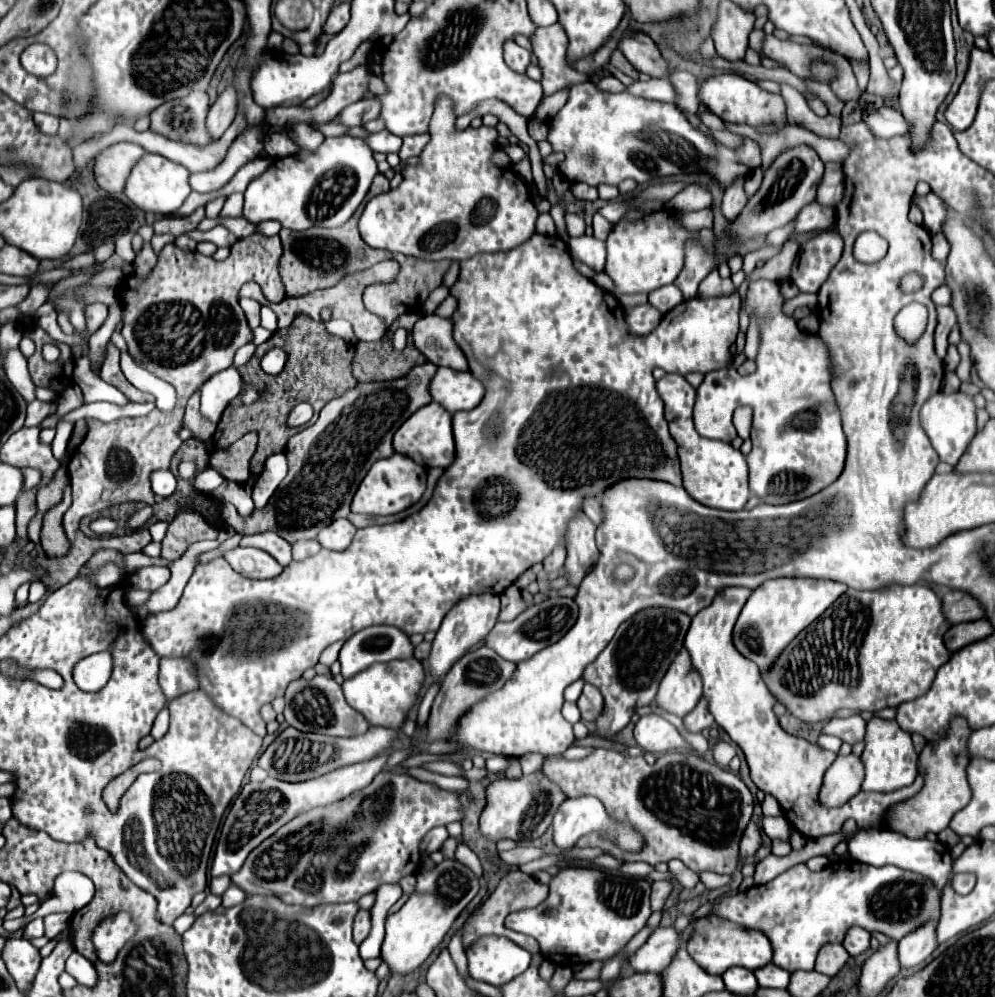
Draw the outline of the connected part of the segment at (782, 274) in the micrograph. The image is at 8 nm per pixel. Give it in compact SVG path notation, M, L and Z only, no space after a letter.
M787 241L783 251L779 255L775 255L773 259L769 259L761 269L755 269L751 279L769 279L769 281L775 281L775 283L781 283L781 281L789 281L789 273L791 273L791 265L797 257L797 251L799 251L799 245L795 241Z

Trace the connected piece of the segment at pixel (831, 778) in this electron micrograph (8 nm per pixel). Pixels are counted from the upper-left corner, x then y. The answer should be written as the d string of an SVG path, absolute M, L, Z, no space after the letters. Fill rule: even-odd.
M837 755L833 765L827 769L823 787L819 793L819 801L825 807L841 807L853 795L861 791L861 783L865 777L863 761L859 755Z

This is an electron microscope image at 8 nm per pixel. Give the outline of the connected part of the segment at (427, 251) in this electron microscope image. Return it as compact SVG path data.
M439 95L435 101L435 113L431 117L429 135L431 141L421 153L421 165L407 167L403 171L403 183L397 189L373 197L365 205L365 211L359 221L359 231L367 245L431 261L463 261L473 257L475 253L509 251L535 233L535 219L539 213L531 203L525 181L511 169L499 169L491 163L491 155L497 143L495 127L467 127L459 131L455 127L451 99Z

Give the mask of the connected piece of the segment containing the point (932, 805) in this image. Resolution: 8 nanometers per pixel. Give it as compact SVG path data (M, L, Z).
M953 717L949 723L949 733L935 741L927 743L919 753L919 765L923 767L923 789L901 803L895 803L887 811L887 828L897 833L903 833L909 839L925 839L929 831L939 833L949 827L955 811L965 807L971 799L971 787L967 781L967 765L971 755L967 751L967 739L973 733L963 717Z

